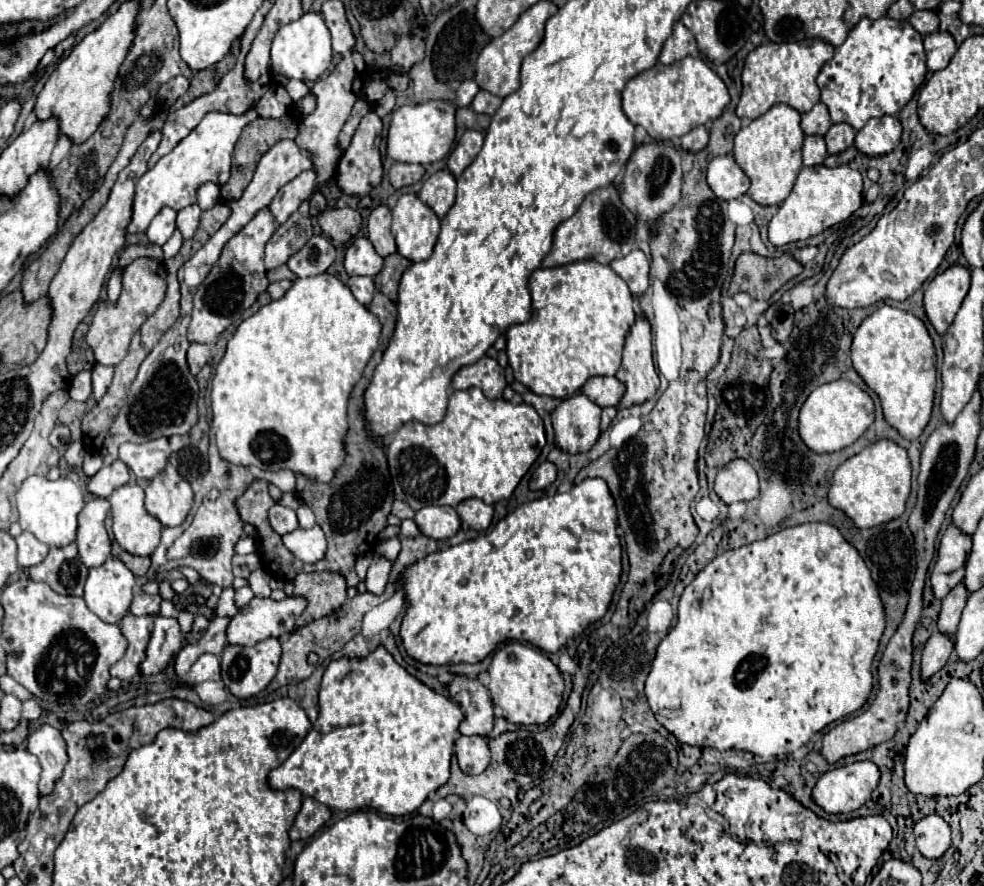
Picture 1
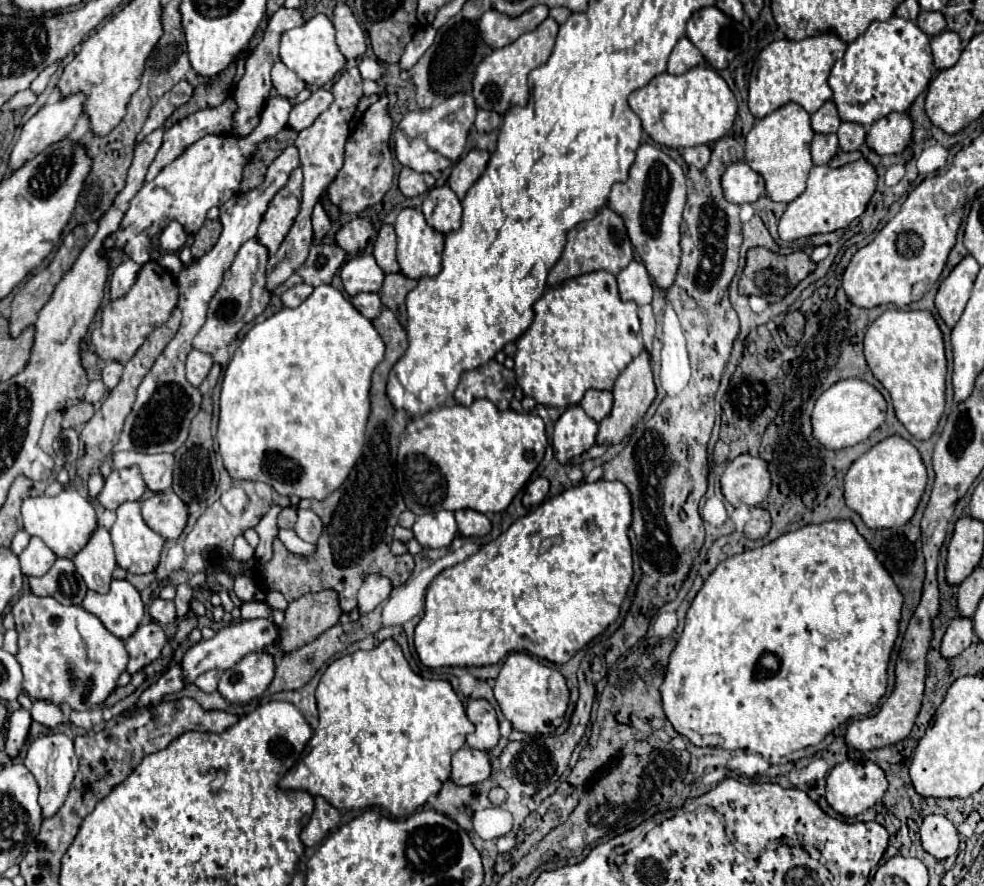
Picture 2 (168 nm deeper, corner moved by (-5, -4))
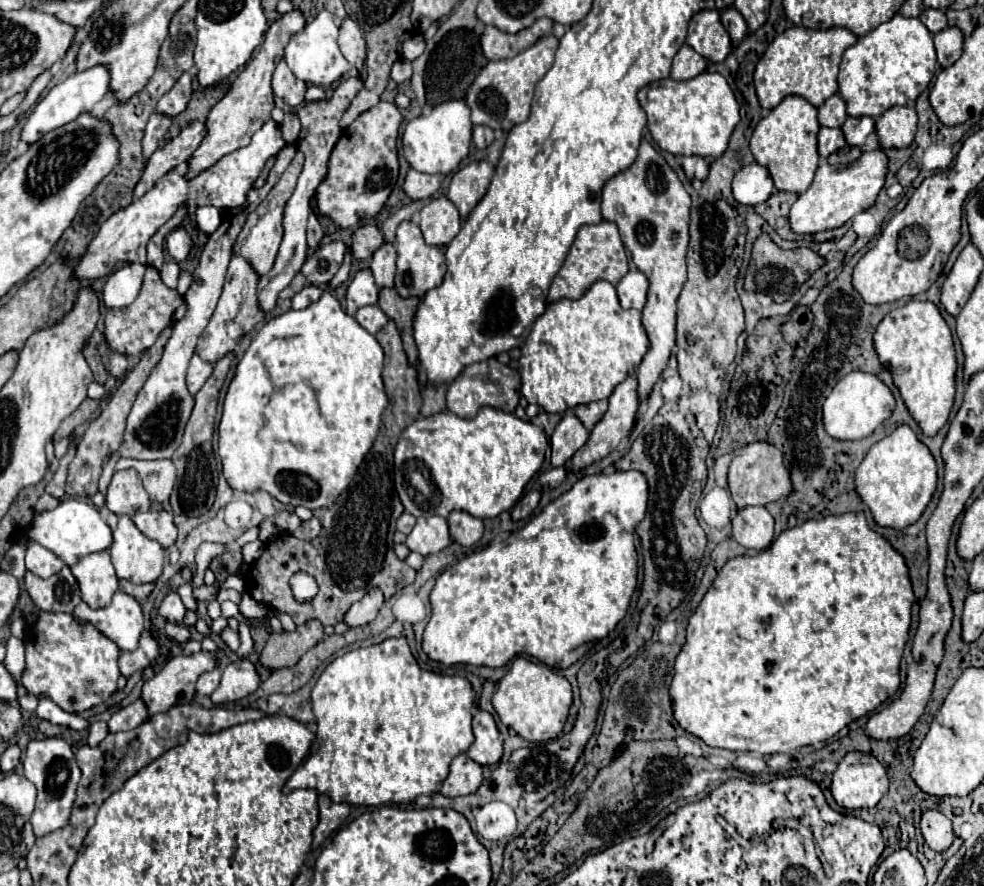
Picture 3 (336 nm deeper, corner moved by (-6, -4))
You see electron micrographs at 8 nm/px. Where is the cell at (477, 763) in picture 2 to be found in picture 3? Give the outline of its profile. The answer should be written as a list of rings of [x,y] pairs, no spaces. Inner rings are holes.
[[[463,753],[451,761],[451,773],[443,781],[439,793],[443,793],[445,797],[469,795],[477,791],[481,781],[483,781],[483,767],[479,763],[473,763],[473,759],[469,759]]]

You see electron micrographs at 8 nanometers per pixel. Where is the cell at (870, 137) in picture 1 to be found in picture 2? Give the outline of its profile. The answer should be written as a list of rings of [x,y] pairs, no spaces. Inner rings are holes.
[[[890,113],[876,121],[868,131],[868,147],[878,155],[902,153],[912,137],[912,119],[908,113]]]

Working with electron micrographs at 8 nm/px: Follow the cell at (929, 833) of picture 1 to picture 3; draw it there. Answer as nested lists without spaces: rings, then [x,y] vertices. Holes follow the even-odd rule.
[[[925,811],[923,813],[921,833],[925,837],[925,843],[937,853],[945,853],[955,839],[951,821],[939,811]]]

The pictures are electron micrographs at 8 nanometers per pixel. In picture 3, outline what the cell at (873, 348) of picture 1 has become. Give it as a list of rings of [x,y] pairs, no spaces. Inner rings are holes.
[[[909,301],[907,305],[893,309],[877,325],[873,347],[881,359],[881,365],[891,371],[893,383],[921,431],[929,437],[937,435],[937,431],[947,423],[953,407],[957,371],[951,331],[937,305],[931,301]]]

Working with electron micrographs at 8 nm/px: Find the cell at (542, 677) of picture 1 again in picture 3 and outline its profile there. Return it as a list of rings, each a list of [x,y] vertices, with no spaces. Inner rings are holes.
[[[517,657],[511,661],[509,671],[497,683],[497,691],[493,695],[493,707],[499,719],[503,721],[503,725],[513,729],[519,737],[527,741],[555,739],[563,731],[571,701],[573,701],[573,693],[565,677],[525,657]]]

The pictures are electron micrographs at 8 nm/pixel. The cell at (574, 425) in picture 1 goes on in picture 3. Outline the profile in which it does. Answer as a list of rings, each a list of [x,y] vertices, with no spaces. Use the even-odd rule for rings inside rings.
[[[569,411],[559,421],[559,425],[555,427],[550,437],[551,465],[553,467],[565,465],[565,461],[569,461],[573,453],[585,445],[587,439],[589,439],[589,431],[581,423],[581,419],[577,419],[577,415]]]

